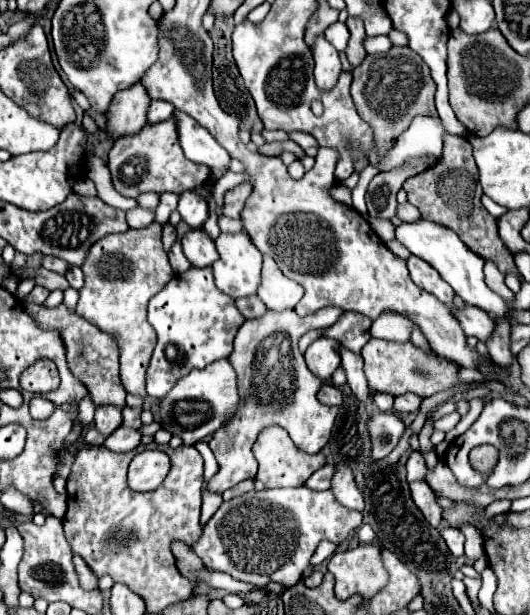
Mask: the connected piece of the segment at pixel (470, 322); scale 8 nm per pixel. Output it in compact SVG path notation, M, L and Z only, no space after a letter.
M465 303L461 307L453 307L451 313L459 321L459 325L467 337L473 335L479 341L487 341L487 337L493 331L493 319L487 317L487 313L475 305Z

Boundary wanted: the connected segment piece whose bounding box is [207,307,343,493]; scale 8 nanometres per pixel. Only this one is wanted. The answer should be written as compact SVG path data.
M323 307L307 317L299 317L293 309L287 309L287 313L267 311L263 317L245 321L239 327L233 343L233 353L229 355L229 363L237 373L239 409L221 429L215 431L213 439L209 441L209 447L219 463L219 471L207 483L209 491L223 493L239 481L255 477L257 465L251 455L251 447L257 441L259 431L269 425L283 427L291 435L293 443L305 449L305 453L319 453L327 445L335 415L341 406L327 407L317 401L315 395L323 381L307 369L297 343L309 329L333 325L341 313L343 309L339 307Z

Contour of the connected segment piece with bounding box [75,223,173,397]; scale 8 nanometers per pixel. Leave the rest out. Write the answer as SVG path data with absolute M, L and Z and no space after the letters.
M151 223L147 229L129 229L127 233L113 233L103 239L99 239L87 253L85 263L81 265L85 273L85 285L79 289L79 303L75 307L75 313L93 325L97 325L101 331L111 333L119 347L119 363L121 363L121 381L127 393L147 397L143 389L145 371L153 353L153 347L157 343L157 335L153 327L147 321L147 303L153 295L157 295L171 279L173 269L169 265L167 253L161 245L161 225Z

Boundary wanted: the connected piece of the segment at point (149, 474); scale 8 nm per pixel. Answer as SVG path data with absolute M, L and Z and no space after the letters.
M144 450L129 464L129 487L133 491L153 491L169 473L169 457L160 450Z

